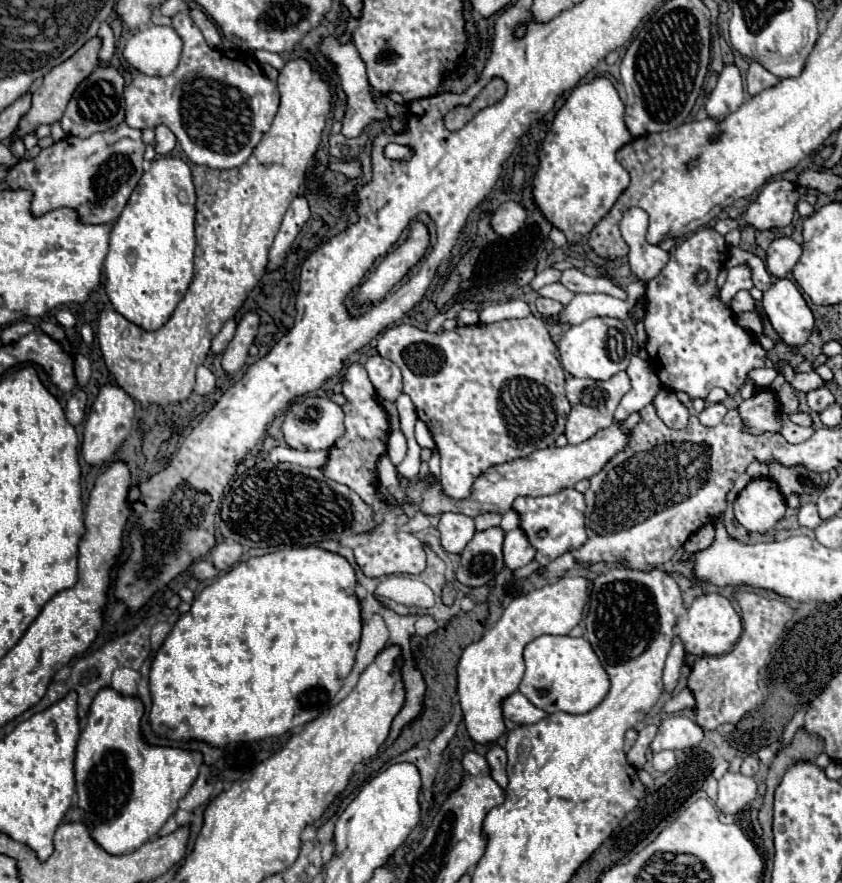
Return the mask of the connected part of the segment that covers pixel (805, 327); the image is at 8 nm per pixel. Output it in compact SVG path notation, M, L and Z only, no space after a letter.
M779 279L773 283L763 295L763 309L787 347L795 349L807 343L811 337L811 327L815 325L813 313L793 281Z

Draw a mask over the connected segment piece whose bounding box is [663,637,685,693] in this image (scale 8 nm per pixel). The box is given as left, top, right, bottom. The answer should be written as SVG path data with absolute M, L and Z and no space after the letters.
M679 637L673 639L673 647L667 655L667 661L665 661L665 671L663 671L663 683L665 683L665 691L671 693L675 689L675 683L679 679L679 673L681 673L681 665L683 665L683 657L685 657L685 649L683 649L683 643Z

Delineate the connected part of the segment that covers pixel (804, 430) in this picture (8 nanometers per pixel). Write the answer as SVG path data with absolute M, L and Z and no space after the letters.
M779 413L779 421L781 421L781 435L791 443L803 443L813 435L813 427L795 425L785 413Z

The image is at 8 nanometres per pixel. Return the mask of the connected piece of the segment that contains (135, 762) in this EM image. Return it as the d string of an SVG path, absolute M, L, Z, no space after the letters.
M103 687L91 703L87 727L83 729L77 743L77 757L75 757L75 783L79 797L77 805L85 811L85 821L91 829L93 839L107 853L113 855L131 853L159 833L161 825L177 811L179 799L189 791L203 763L203 755L199 751L149 745L141 735L143 713L145 707L139 697L121 695L113 687Z

